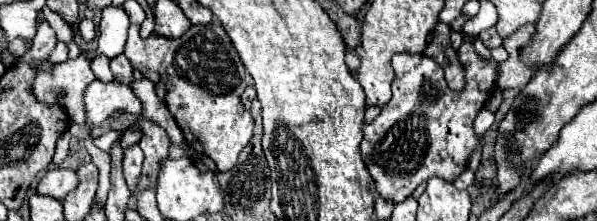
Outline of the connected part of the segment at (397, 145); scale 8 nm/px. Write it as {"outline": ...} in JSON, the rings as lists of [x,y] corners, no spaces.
{"outline":[[[464,42],[458,50],[458,60],[466,72],[466,86],[462,92],[454,92],[448,88],[444,80],[444,72],[440,64],[432,62],[432,58],[424,54],[394,54],[390,64],[396,72],[396,78],[392,82],[392,100],[382,106],[380,114],[364,126],[364,138],[360,142],[360,154],[362,160],[374,178],[376,184],[376,194],[392,204],[398,204],[412,196],[412,192],[418,188],[418,184],[426,182],[428,178],[442,178],[446,182],[454,182],[464,168],[468,166],[468,156],[478,144],[478,136],[472,128],[472,122],[478,114],[478,110],[484,106],[488,96],[492,94],[496,86],[496,62],[484,62],[476,52],[470,42]]]}

